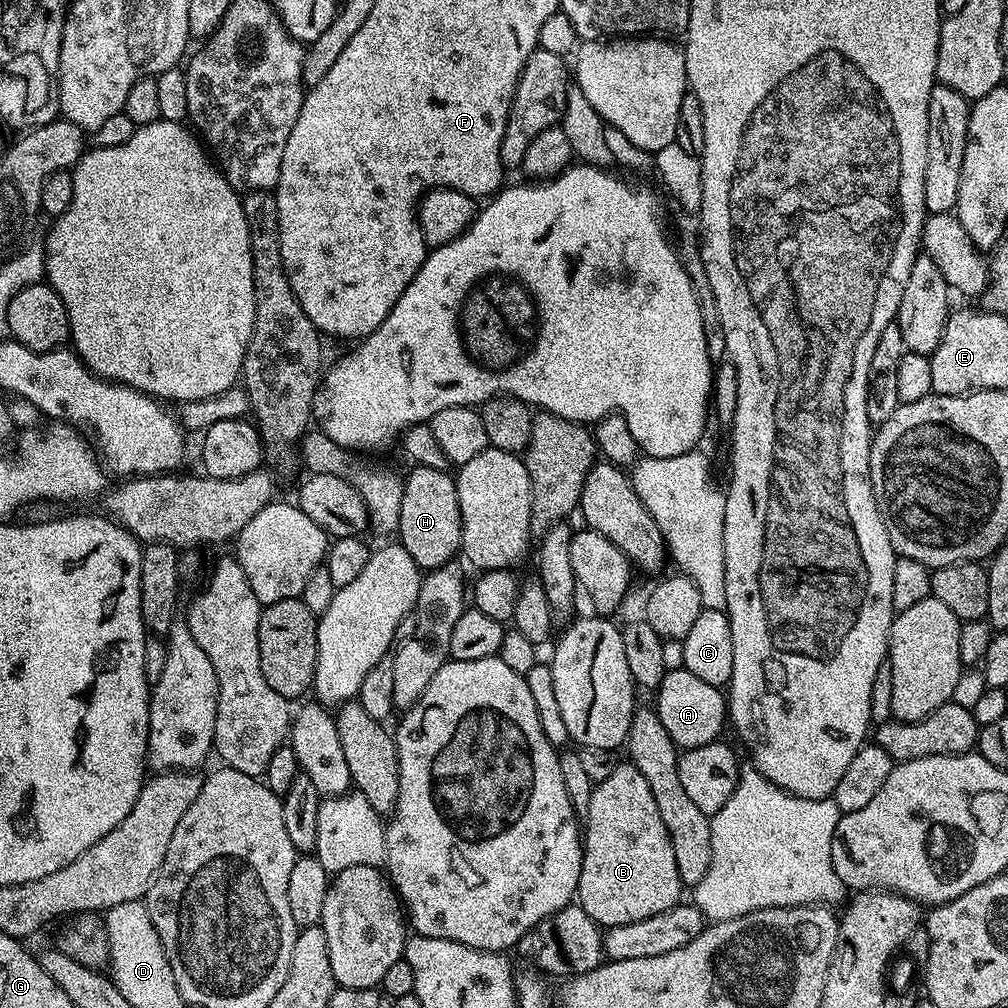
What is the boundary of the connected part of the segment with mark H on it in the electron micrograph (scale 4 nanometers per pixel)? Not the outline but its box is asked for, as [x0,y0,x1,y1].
[398,466,462,570]

